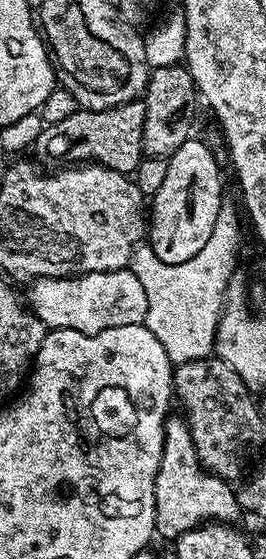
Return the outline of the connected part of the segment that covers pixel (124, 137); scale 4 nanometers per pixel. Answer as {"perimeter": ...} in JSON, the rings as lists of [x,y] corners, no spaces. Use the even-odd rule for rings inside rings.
{"perimeter":[[[142,101],[122,103],[120,107],[110,107],[104,111],[80,109],[73,113],[73,117],[65,117],[65,121],[44,126],[33,144],[34,158],[40,164],[52,159],[59,163],[55,165],[98,165],[130,176],[138,167],[140,159],[144,158],[144,125],[145,105]]]}

